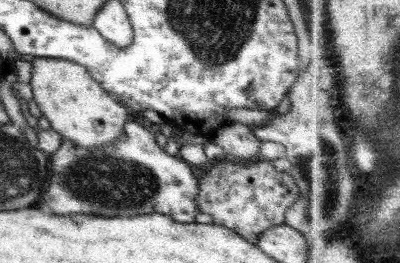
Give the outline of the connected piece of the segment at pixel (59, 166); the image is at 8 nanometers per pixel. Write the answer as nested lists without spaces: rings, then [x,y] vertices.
[[[130,119],[122,125],[122,134],[118,138],[99,147],[77,147],[71,140],[62,140],[58,150],[51,153],[50,182],[38,202],[46,204],[55,216],[86,214],[104,218],[122,218],[157,213],[166,215],[182,225],[194,223],[194,218],[199,214],[196,204],[199,181],[192,174],[188,163],[178,156],[168,155],[156,145],[154,139],[157,133],[157,127],[144,128]]]

